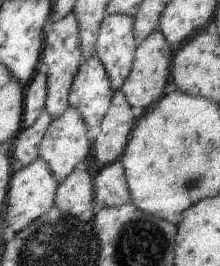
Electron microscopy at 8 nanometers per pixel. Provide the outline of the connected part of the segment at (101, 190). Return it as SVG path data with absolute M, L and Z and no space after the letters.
M121 159L104 166L96 177L96 203L92 212L97 215L104 208L117 208L130 203L131 190Z

